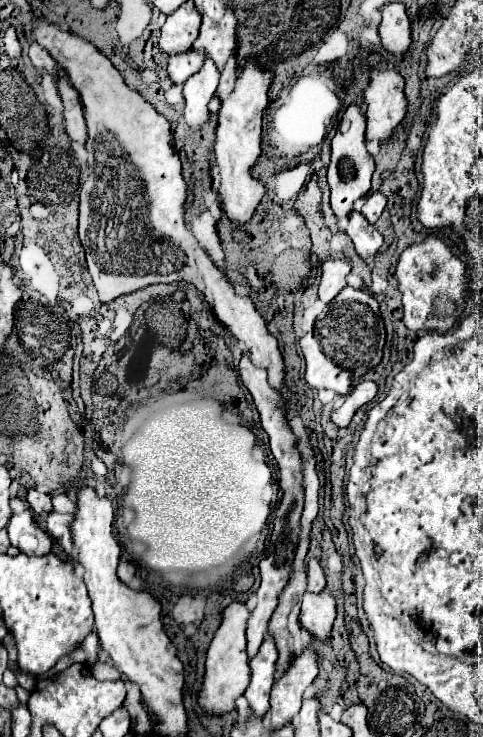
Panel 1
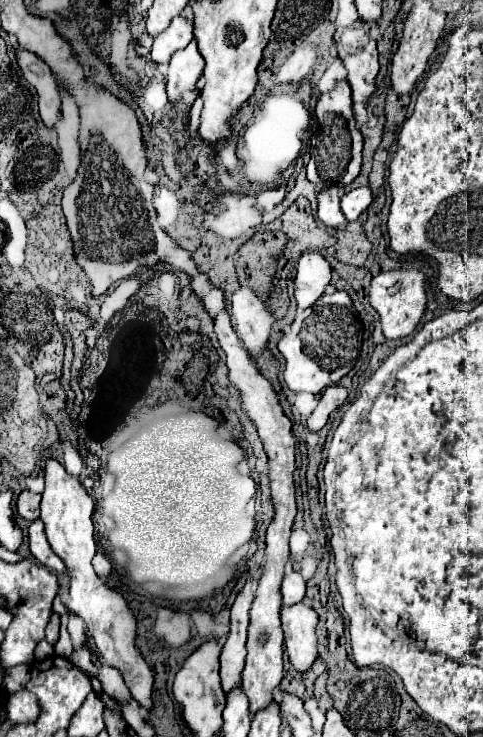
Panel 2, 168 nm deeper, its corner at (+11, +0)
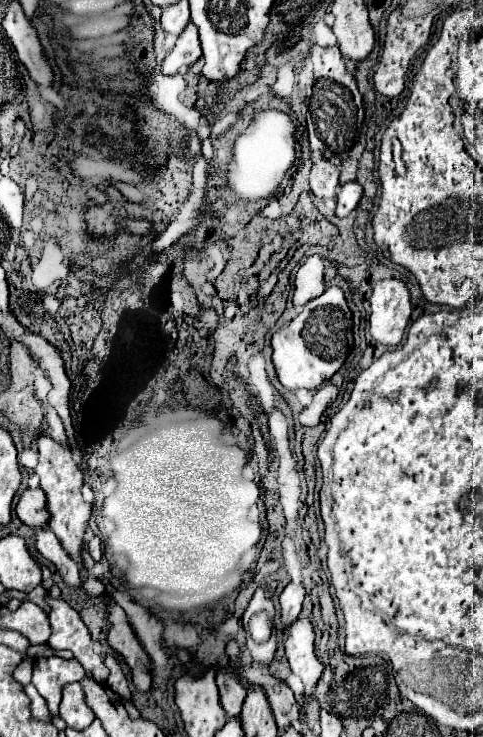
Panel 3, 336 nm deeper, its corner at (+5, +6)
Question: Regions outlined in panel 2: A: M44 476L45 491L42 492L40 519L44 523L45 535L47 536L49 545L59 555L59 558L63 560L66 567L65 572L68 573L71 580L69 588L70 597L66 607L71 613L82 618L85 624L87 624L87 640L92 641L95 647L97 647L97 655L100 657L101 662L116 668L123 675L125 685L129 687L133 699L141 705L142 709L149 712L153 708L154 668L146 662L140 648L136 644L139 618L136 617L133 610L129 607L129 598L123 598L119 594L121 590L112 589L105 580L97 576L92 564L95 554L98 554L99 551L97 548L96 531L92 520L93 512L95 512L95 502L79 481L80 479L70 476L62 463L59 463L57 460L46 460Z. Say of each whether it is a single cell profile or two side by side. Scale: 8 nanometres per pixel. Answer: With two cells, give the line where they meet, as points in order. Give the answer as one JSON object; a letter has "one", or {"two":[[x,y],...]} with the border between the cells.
{"A":"one"}

